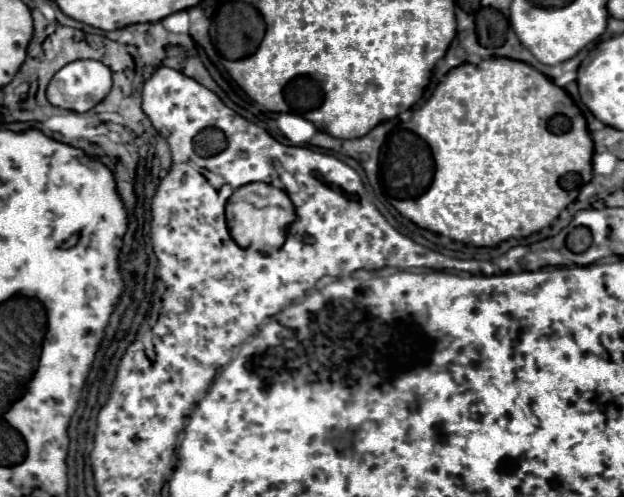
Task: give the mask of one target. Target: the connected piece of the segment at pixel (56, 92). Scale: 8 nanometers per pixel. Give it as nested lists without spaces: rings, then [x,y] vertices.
[[[92,59],[72,61],[62,67],[48,85],[48,101],[56,107],[84,113],[96,107],[112,89],[112,71]]]

